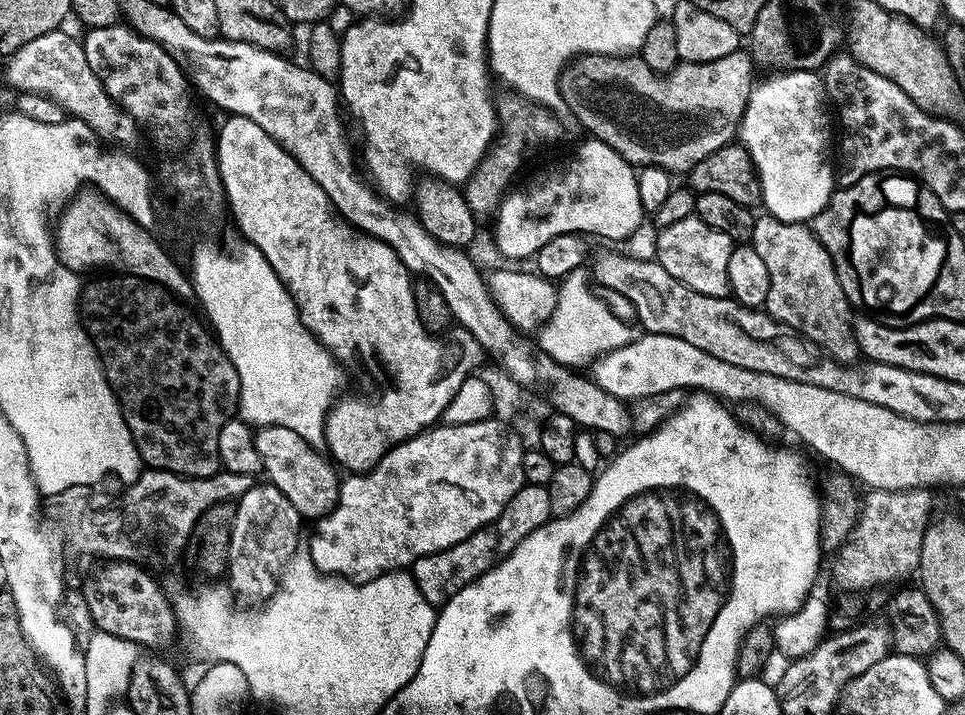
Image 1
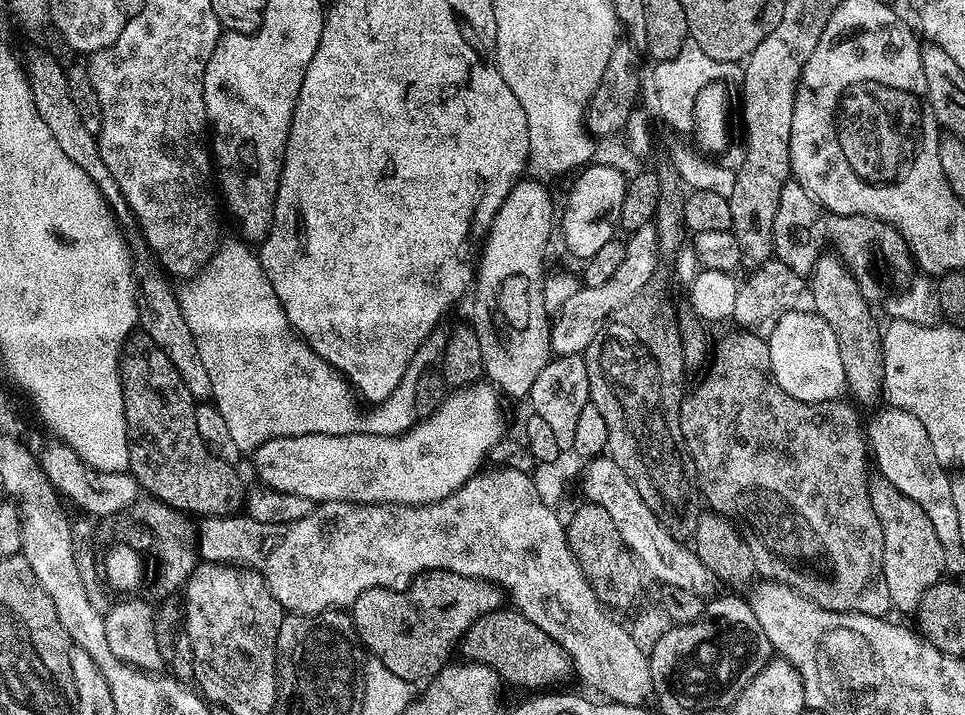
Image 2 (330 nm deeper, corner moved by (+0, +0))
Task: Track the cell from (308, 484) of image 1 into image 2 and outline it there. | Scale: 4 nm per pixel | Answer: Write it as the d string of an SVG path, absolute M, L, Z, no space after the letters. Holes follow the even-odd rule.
M158 276L148 277L145 284L143 281L138 292L142 297L142 303L138 308L139 325L142 328L145 327L143 329L146 334L168 355L170 362L174 362L174 370L178 370L178 374L182 374L182 382L186 382L190 394L195 396L197 401L207 401L213 395L210 370L206 370L206 366L202 366L196 335L192 333L188 319L182 314L178 292L175 292L166 281Z

